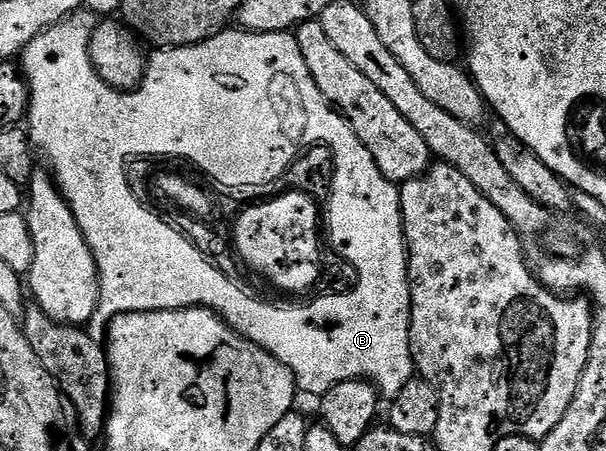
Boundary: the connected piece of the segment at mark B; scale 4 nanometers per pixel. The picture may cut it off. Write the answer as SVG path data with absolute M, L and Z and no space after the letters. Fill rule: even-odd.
M69 16L63 22L56 22L49 30L42 31L25 48L22 61L22 73L28 83L28 112L26 129L32 145L37 151L44 153L49 162L50 173L55 179L57 189L77 220L78 228L85 237L86 244L92 250L97 264L100 281L100 295L96 310L86 329L95 342L103 343L110 323L120 314L130 312L154 312L155 310L185 310L191 306L205 306L220 315L230 328L234 328L246 340L258 344L266 352L274 355L296 378L296 385L308 394L322 396L330 388L355 378L367 380L376 387L385 399L391 400L406 388L406 384L414 376L412 353L410 352L410 316L412 315L412 297L408 283L408 244L404 240L404 217L400 207L400 186L392 182L374 164L374 156L358 140L352 125L340 115L322 96L318 84L314 84L314 76L310 76L310 68L302 58L302 48L298 48L298 40L292 32L254 32L239 28L225 28L213 38L199 42L193 46L170 46L153 49L147 55L147 66L144 78L133 90L116 90L106 82L95 70L91 62L90 44L94 26L93 19L88 16ZM288 196L340 196L340 224L334 224L336 244L340 250L358 264L362 270L362 282L354 296L344 296L336 300L314 302L306 310L280 312L268 306L262 306L254 300L248 300L240 290L236 290L228 282L228 226L240 218L240 214L256 208L264 208L280 202Z

